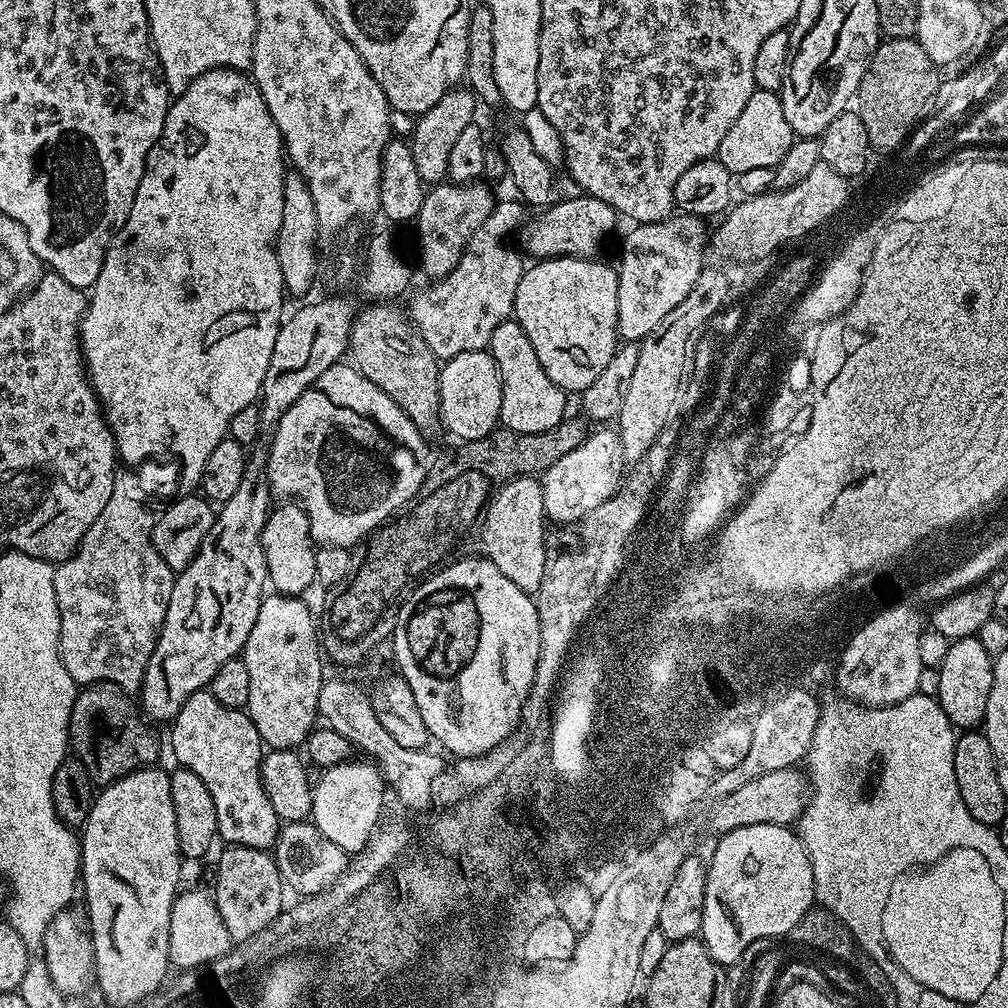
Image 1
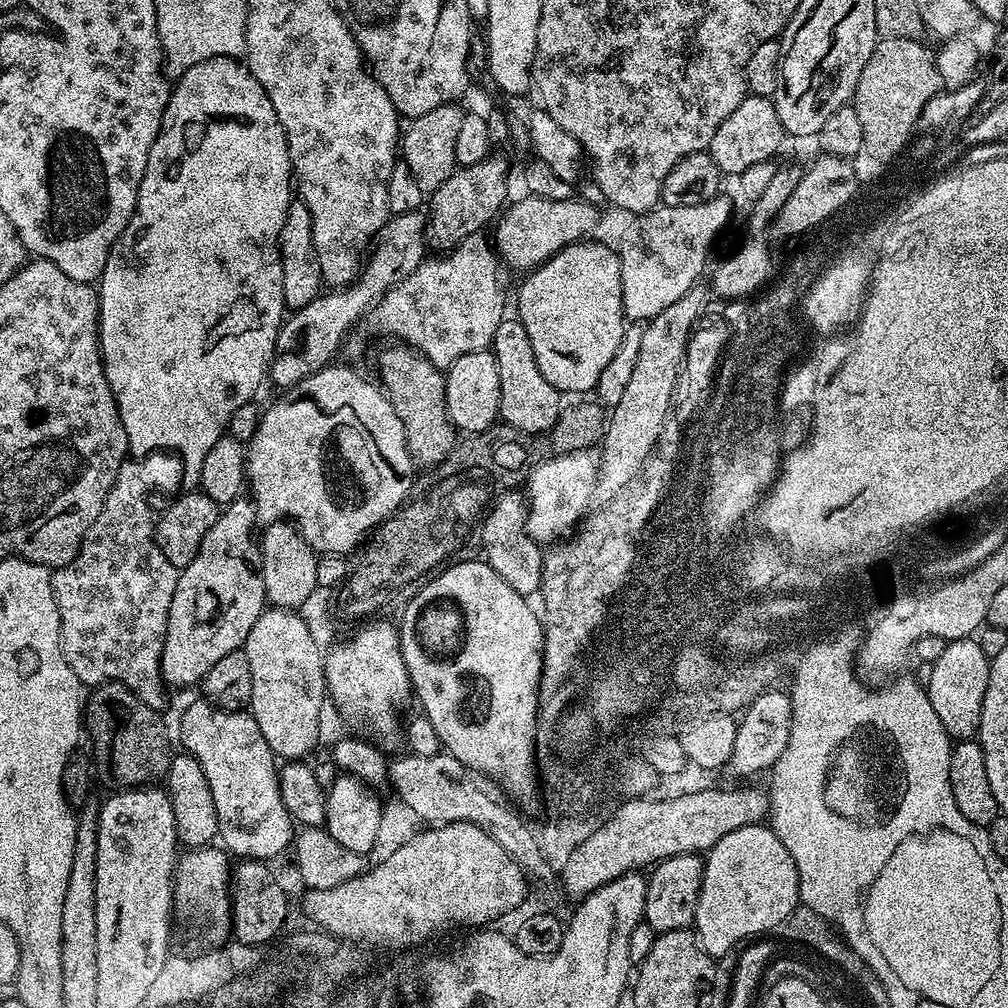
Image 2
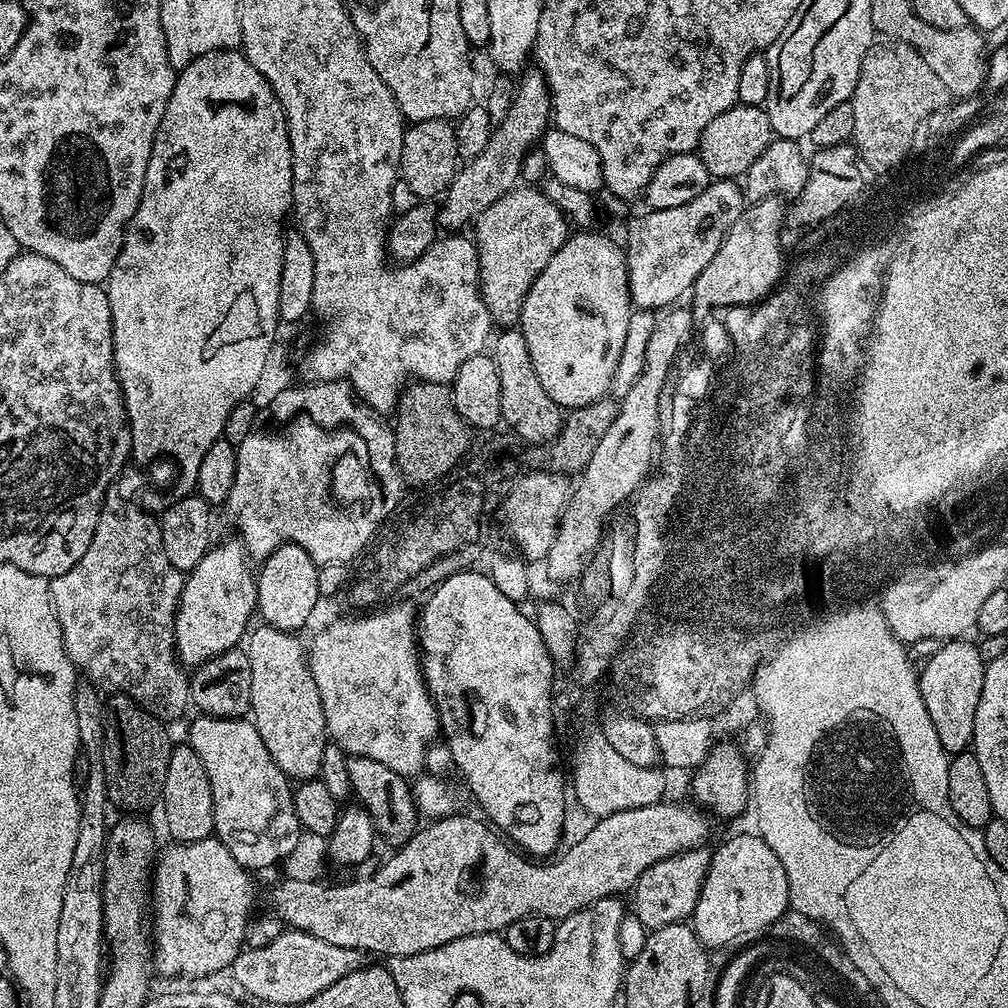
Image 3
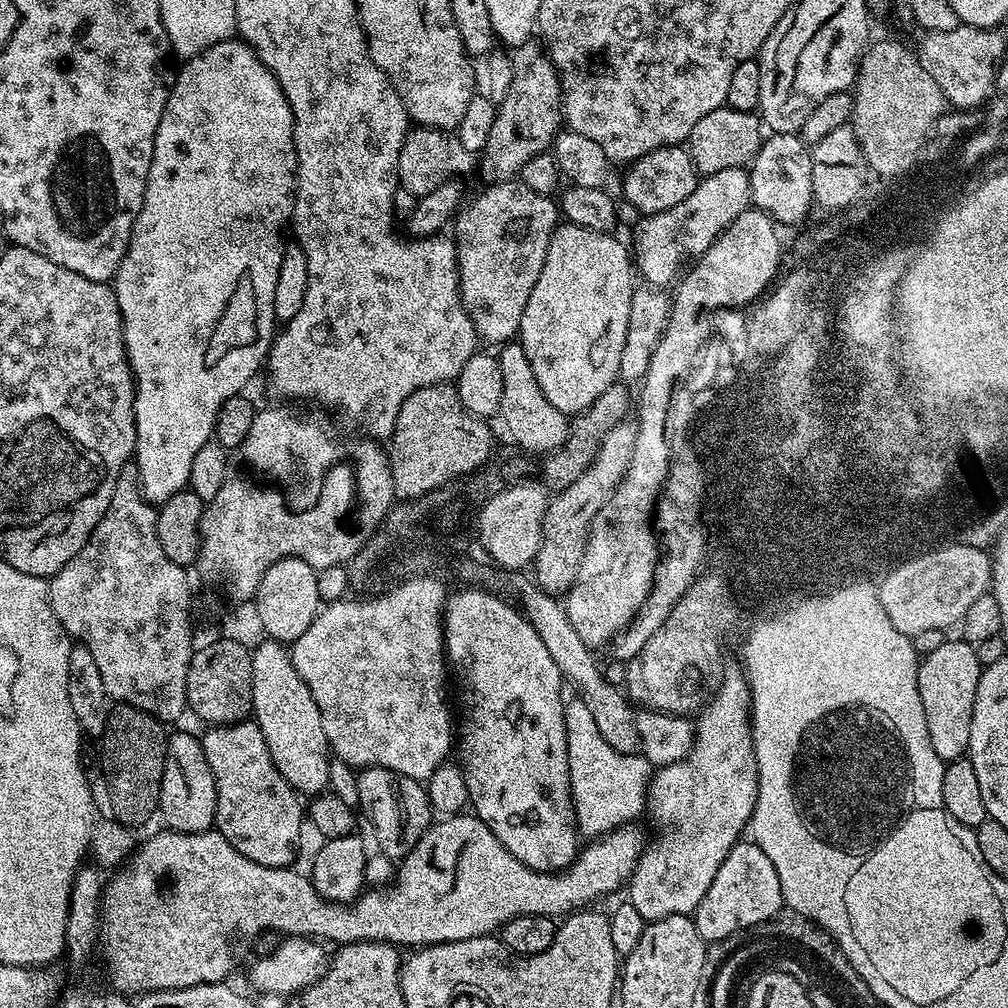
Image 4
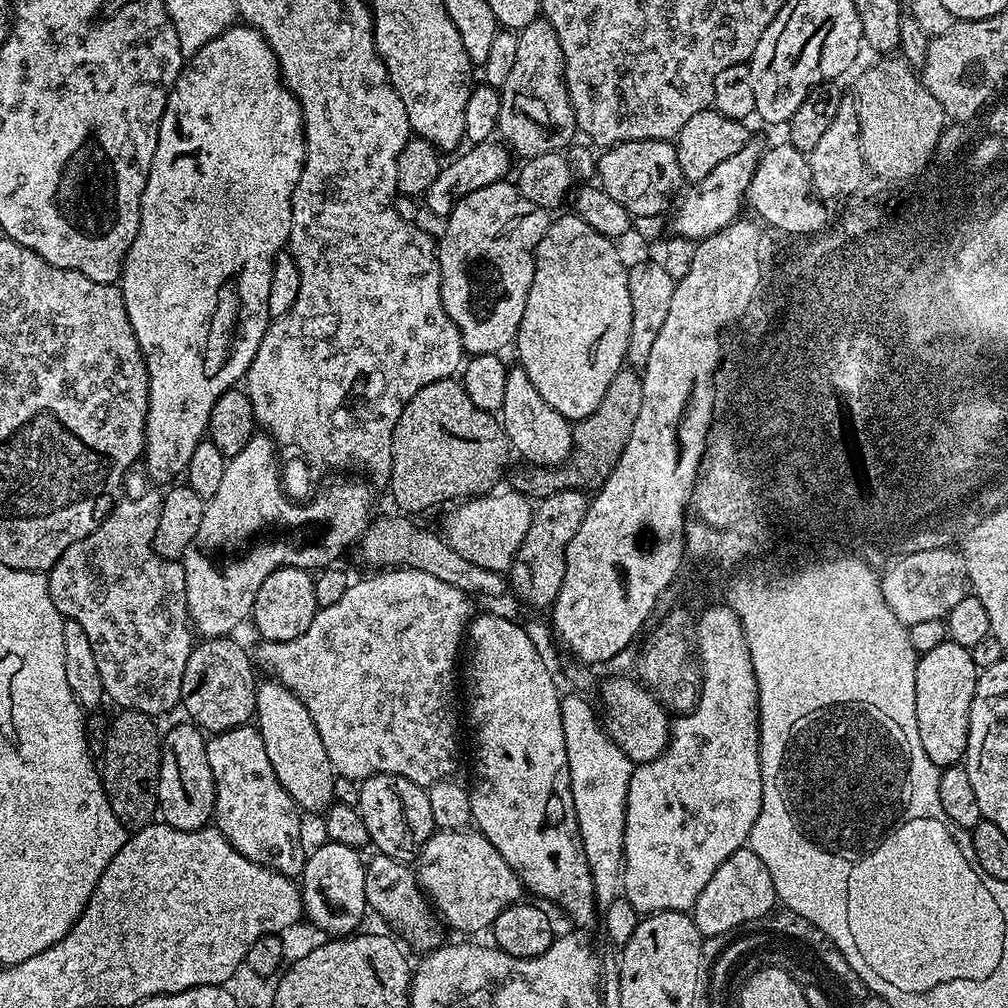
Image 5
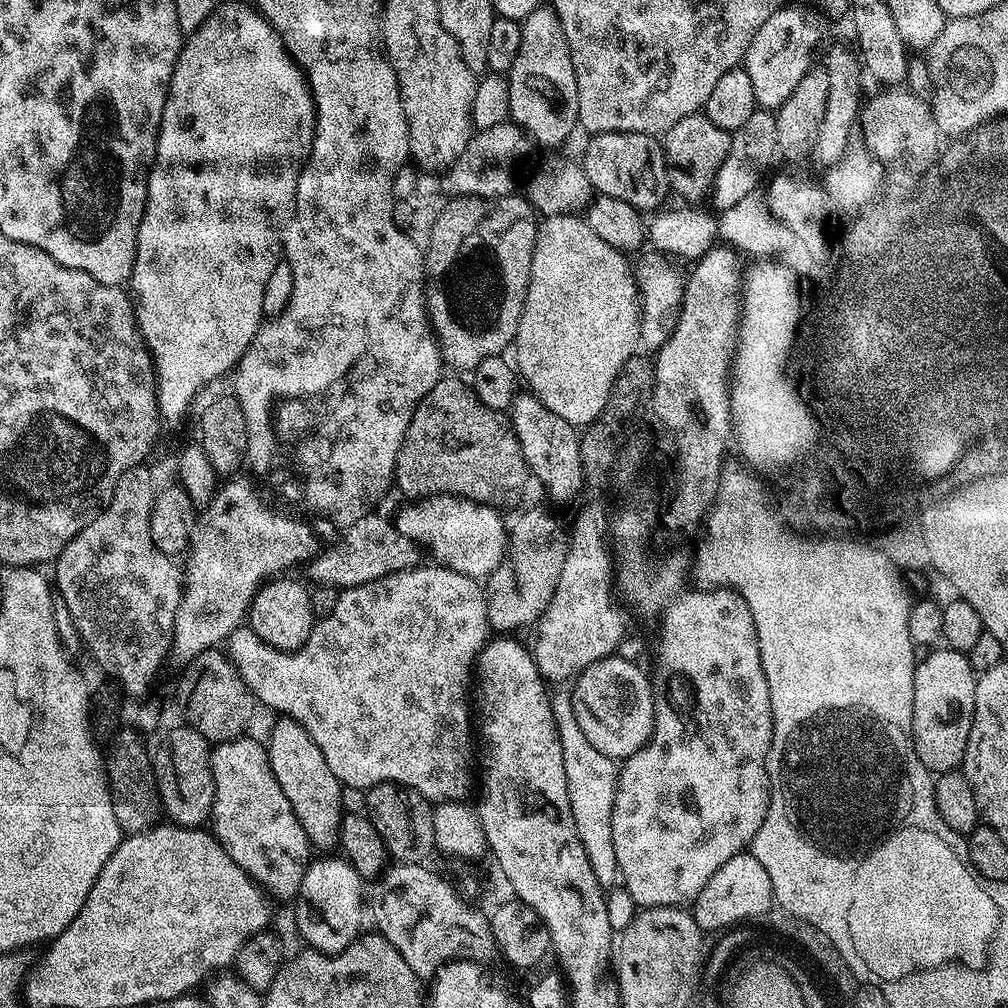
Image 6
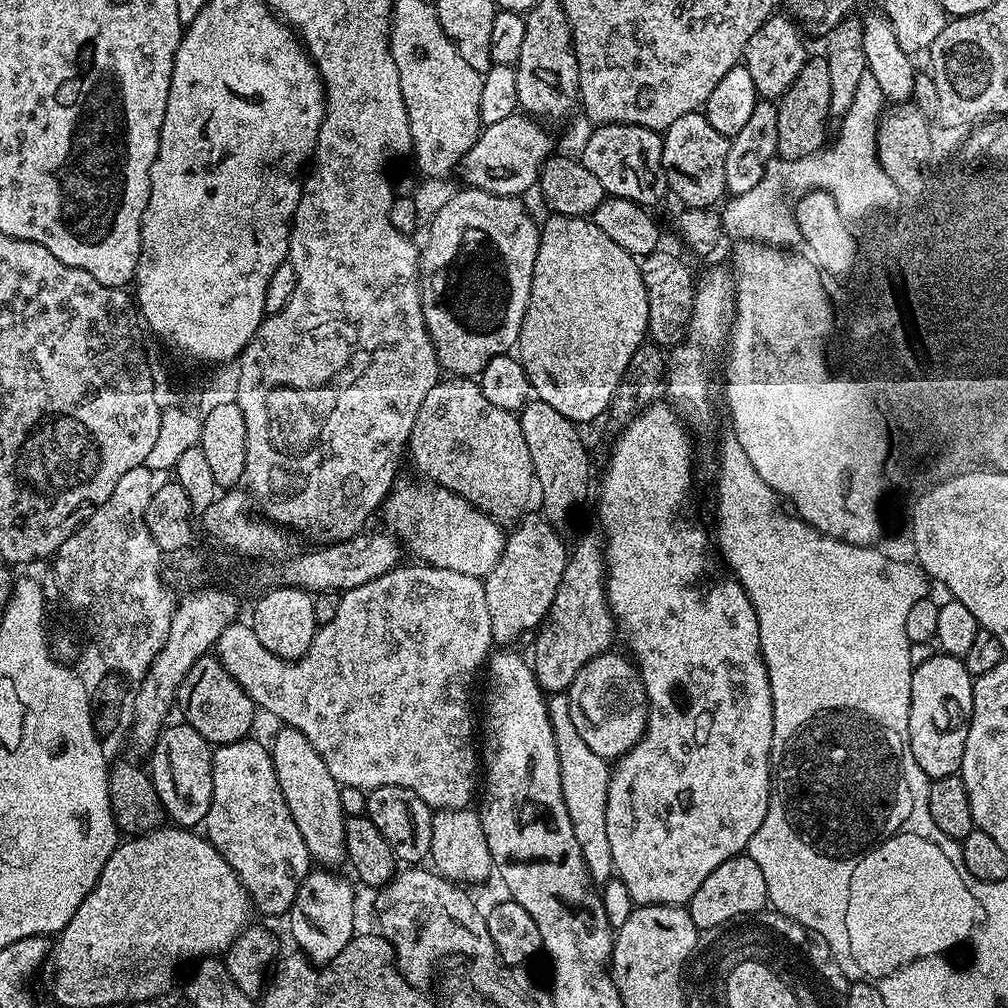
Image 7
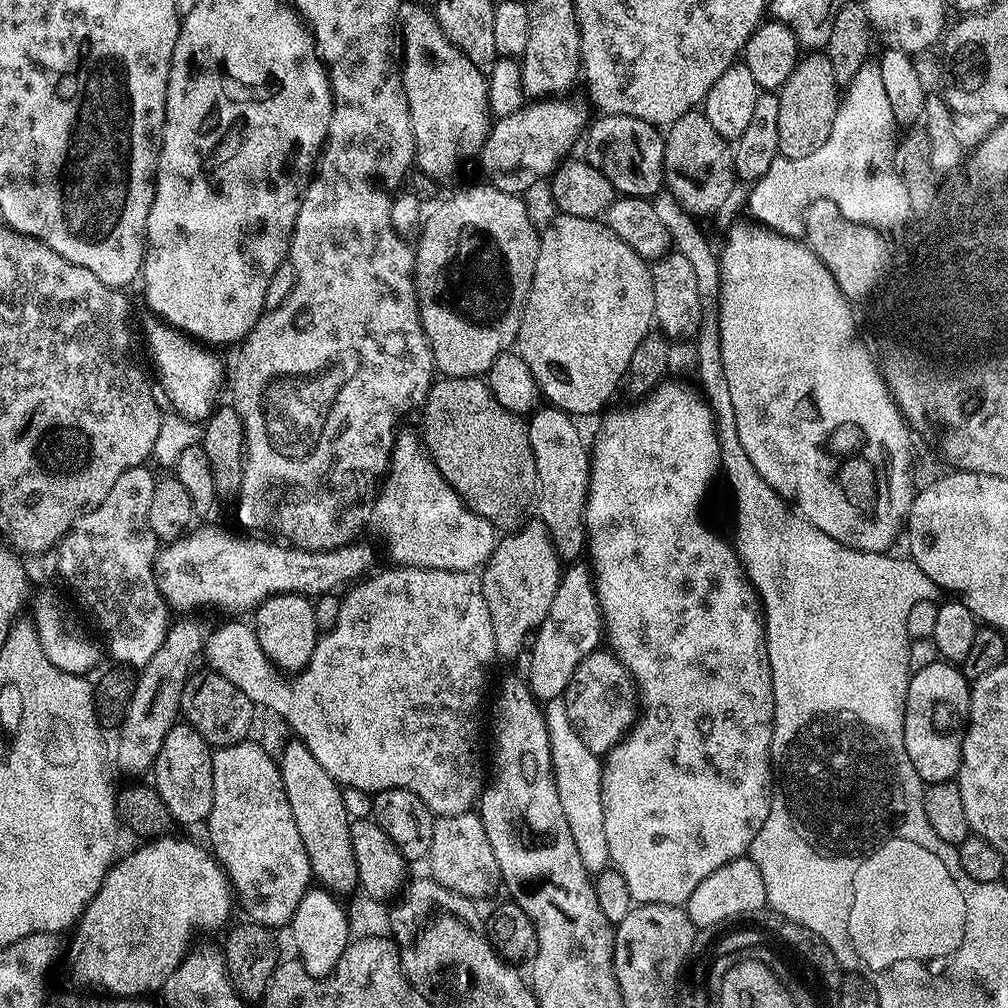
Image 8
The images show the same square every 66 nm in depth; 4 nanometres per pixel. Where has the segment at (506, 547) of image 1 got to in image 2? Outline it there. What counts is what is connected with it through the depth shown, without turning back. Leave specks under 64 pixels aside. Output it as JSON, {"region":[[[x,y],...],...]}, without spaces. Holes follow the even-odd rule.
{"region":[[[504,490],[493,499],[483,517],[478,539],[482,545],[483,559],[494,570],[494,574],[498,574],[498,578],[502,578],[506,586],[510,586],[510,590],[525,598],[535,597],[539,593],[540,583],[544,581],[544,552],[541,545],[534,538],[530,538],[528,533],[528,506],[523,491]]]}

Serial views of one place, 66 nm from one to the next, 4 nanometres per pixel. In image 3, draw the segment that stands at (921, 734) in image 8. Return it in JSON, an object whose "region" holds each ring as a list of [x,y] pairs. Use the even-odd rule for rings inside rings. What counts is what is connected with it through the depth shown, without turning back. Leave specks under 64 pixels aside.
{"region":[[[957,638],[941,643],[938,654],[923,661],[922,667],[918,672],[922,702],[926,702],[926,714],[930,714],[930,722],[934,722],[934,730],[938,730],[938,740],[949,754],[965,751],[972,743],[974,714],[978,714],[978,698],[982,698],[986,662],[980,656],[979,647],[975,643],[971,644],[968,638]]]}

